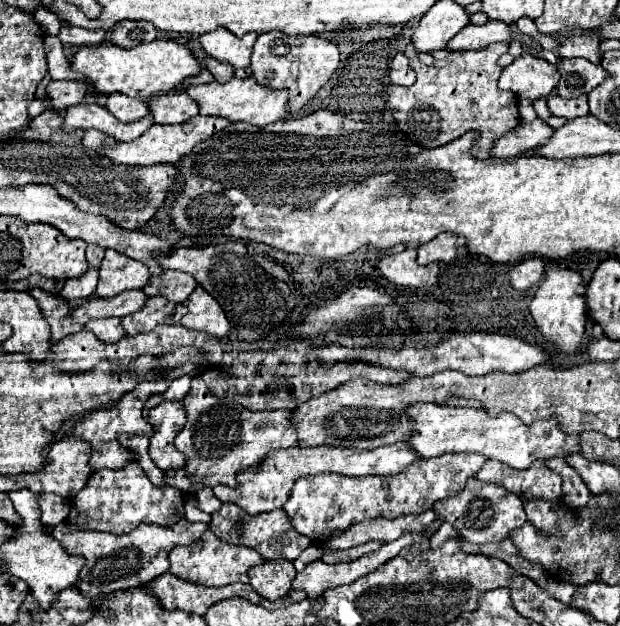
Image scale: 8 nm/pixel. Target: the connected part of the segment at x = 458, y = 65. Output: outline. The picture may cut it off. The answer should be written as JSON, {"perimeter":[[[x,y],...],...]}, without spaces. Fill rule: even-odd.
{"perimeter":[[[495,42],[477,52],[449,52],[447,58],[435,60],[431,66],[425,66],[419,58],[411,58],[411,70],[417,76],[415,84],[409,88],[387,86],[387,104],[397,128],[423,148],[449,144],[465,132],[477,130],[479,140],[471,148],[471,154],[481,160],[489,158],[495,140],[519,124],[517,96],[497,88],[501,74],[497,58],[505,54],[507,48],[507,42]]]}

